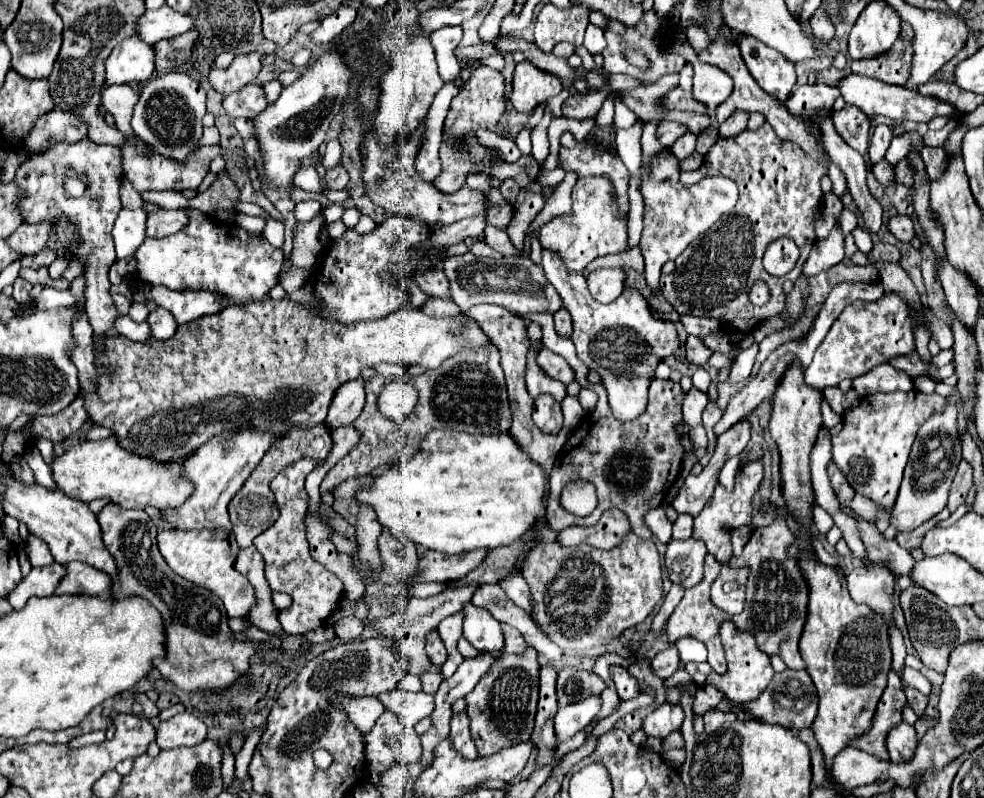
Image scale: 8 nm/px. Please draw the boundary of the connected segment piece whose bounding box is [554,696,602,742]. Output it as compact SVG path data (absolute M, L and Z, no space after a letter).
M592 696L584 702L572 704L572 706L564 706L558 710L556 718L554 718L554 728L556 728L556 738L558 742L566 742L570 740L576 732L584 730L586 724L598 714L602 702L598 696Z

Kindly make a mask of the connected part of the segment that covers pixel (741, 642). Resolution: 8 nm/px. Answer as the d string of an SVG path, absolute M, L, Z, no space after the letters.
M724 622L724 626L720 628L720 636L722 644L726 646L726 660L728 660L728 672L720 678L724 682L724 694L732 702L750 702L774 678L770 656L756 646L756 636L752 632L736 628L734 622Z

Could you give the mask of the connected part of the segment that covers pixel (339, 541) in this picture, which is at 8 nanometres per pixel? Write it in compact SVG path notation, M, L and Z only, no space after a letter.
M333 530L333 532L332 542L334 542L338 552L345 552L353 557L354 552L357 550L357 546L355 546L349 539L338 534L335 530Z

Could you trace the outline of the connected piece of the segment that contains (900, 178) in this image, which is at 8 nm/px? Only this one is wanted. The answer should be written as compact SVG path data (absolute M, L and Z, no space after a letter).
M903 159L896 165L896 185L902 184L911 188L914 182L914 169L908 160Z

